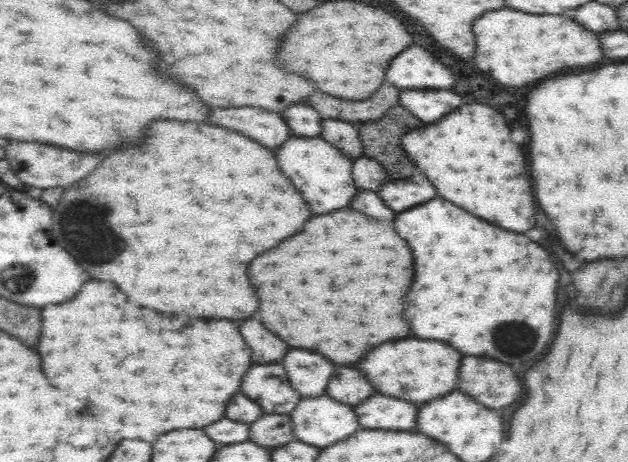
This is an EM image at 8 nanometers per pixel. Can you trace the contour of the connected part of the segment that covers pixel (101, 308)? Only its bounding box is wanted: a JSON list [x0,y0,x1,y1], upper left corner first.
[38,281,250,441]

